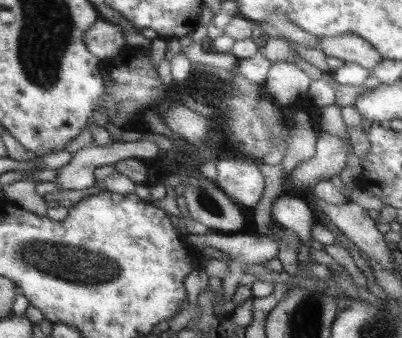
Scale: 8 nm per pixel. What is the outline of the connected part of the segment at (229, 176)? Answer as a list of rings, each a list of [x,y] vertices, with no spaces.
[[[221,159],[209,160],[217,171],[215,182],[225,193],[245,208],[252,209],[263,193],[263,175],[251,162]]]

